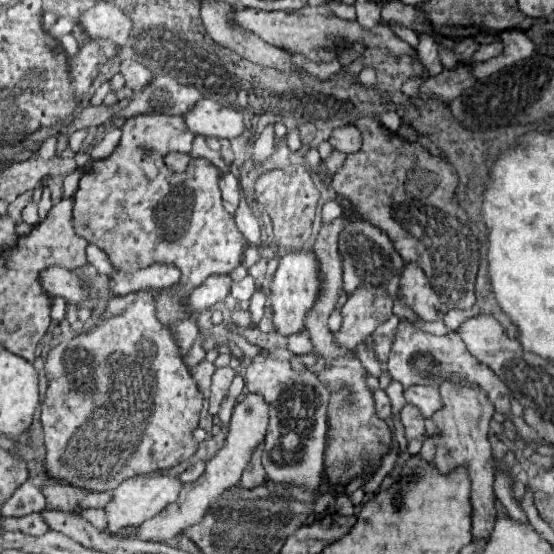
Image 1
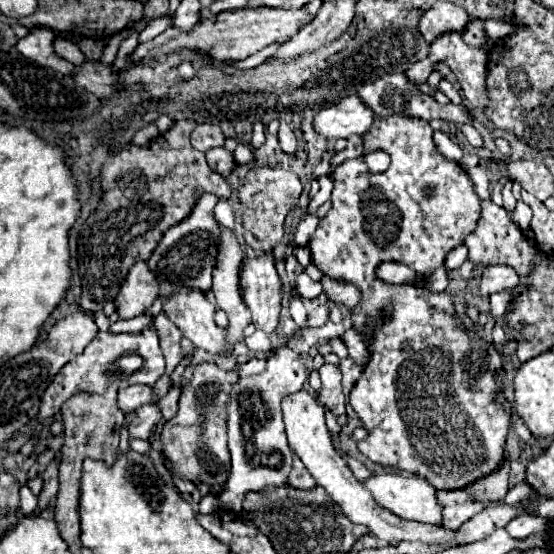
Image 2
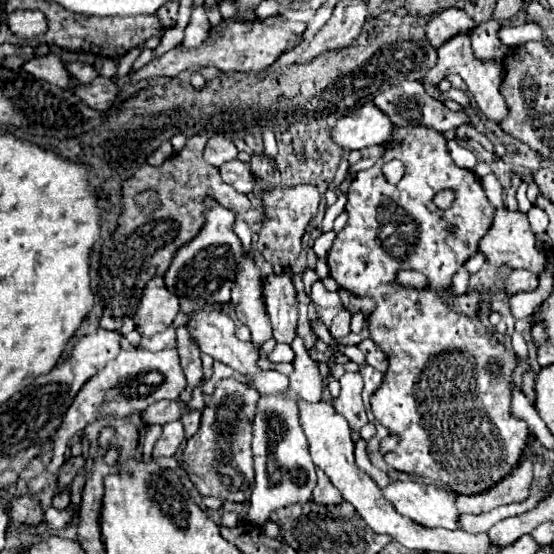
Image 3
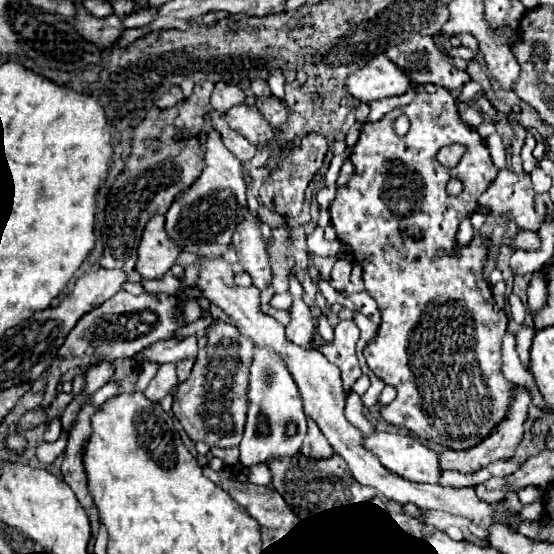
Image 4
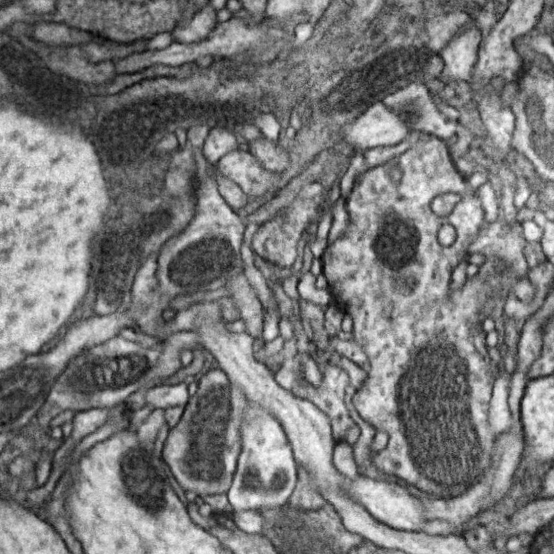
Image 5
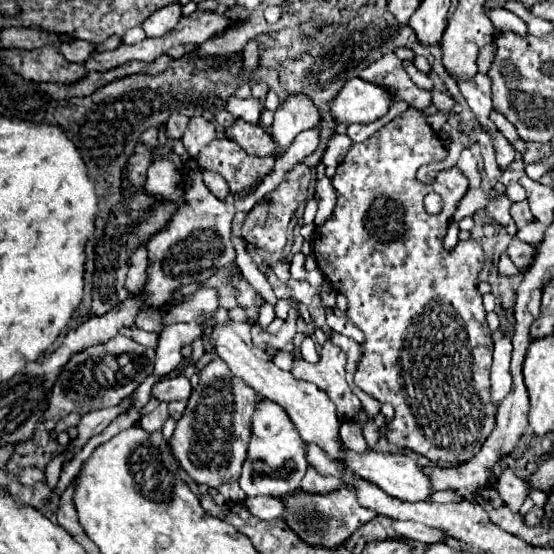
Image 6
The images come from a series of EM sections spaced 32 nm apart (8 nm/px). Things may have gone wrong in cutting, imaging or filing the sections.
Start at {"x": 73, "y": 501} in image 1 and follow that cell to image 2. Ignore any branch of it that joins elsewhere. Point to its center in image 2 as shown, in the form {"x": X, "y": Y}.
{"x": 491, "y": 488}

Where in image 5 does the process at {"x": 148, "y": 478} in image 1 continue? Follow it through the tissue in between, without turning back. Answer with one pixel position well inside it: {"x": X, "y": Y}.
{"x": 386, "y": 502}

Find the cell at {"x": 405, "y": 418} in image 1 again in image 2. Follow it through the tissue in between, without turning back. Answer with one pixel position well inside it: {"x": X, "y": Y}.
{"x": 148, "y": 416}

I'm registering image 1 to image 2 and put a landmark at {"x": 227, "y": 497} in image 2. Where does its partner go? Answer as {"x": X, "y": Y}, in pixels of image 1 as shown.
{"x": 326, "y": 497}

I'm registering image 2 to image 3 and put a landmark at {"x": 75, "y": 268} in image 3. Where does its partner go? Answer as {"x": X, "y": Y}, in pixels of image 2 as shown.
{"x": 58, "y": 248}

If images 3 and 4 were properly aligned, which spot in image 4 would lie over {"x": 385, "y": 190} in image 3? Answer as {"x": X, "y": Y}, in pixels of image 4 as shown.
{"x": 390, "y": 144}

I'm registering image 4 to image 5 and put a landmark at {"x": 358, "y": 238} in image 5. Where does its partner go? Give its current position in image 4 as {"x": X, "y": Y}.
{"x": 365, "y": 190}

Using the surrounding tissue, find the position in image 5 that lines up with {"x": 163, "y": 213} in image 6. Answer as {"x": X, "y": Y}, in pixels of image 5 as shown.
{"x": 177, "y": 219}

